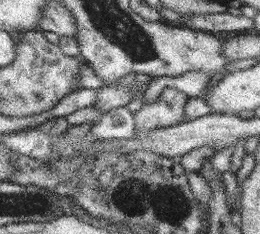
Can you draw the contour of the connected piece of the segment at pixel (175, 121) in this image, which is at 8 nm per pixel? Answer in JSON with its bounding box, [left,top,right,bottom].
[134,87,189,133]

